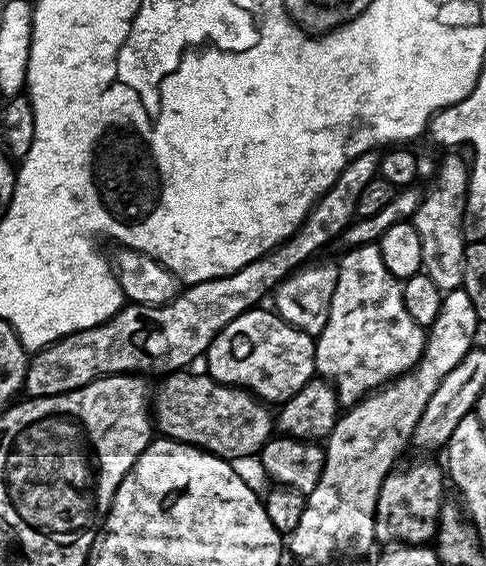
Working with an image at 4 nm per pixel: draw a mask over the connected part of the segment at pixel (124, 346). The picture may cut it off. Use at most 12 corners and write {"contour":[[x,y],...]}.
{"contour":[[358,154],[302,226],[172,303],[125,303],[29,359],[23,391],[178,372],[357,219]]}

